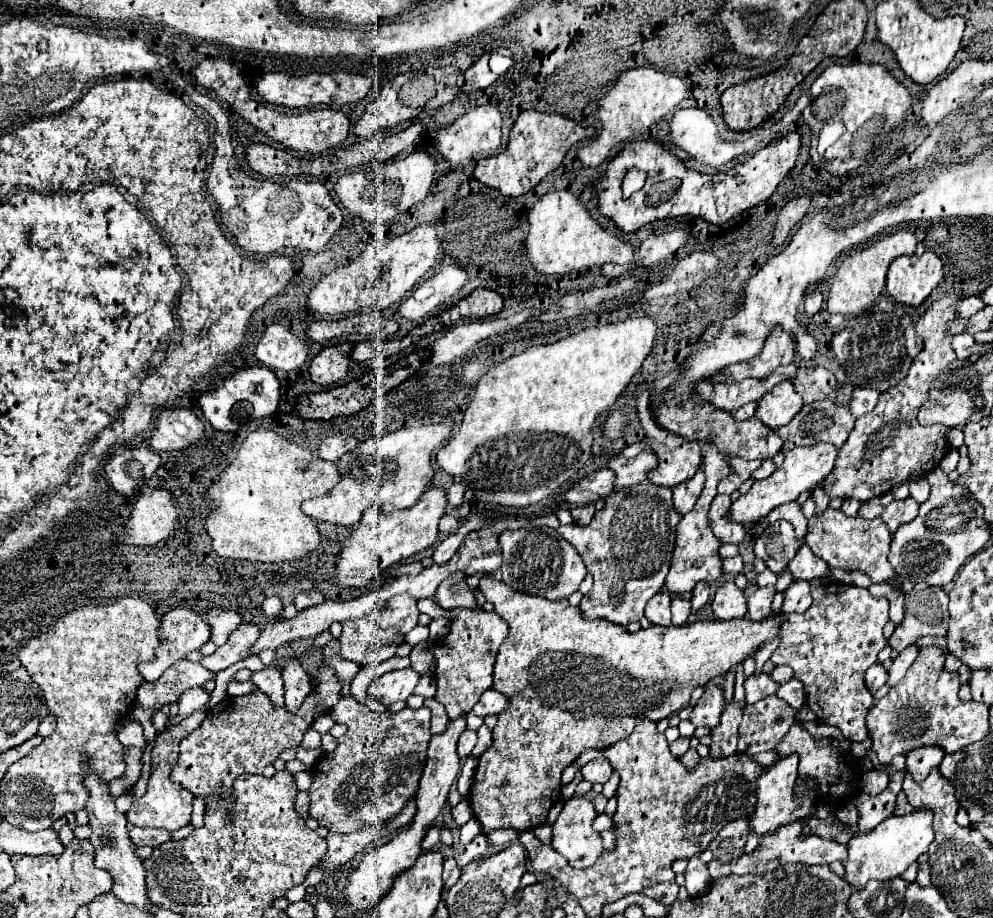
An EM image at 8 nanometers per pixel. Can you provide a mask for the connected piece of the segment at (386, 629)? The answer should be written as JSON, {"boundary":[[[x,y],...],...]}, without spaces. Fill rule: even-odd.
{"boundary":[[[398,594],[398,598],[390,598],[382,610],[374,610],[374,614],[366,614],[366,618],[356,618],[350,622],[342,622],[342,658],[352,660],[356,664],[372,664],[388,660],[396,654],[396,648],[404,642],[404,636],[418,624],[418,608],[410,594]]]}

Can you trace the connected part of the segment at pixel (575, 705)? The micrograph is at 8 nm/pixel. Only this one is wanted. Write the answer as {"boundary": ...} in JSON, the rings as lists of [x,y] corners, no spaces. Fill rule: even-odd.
{"boundary":[[[496,576],[482,578],[480,590],[510,626],[510,634],[500,646],[494,666],[494,690],[504,694],[510,704],[498,714],[498,724],[492,730],[494,744],[480,756],[468,796],[484,832],[498,828],[524,832],[542,826],[548,810],[560,800],[562,770],[574,764],[582,750],[604,750],[628,738],[632,732],[630,716],[660,722],[688,706],[694,688],[706,686],[714,676],[724,676],[732,666],[738,666],[746,656],[754,654],[766,640],[772,640],[780,620],[780,614],[762,622],[746,618],[728,622],[710,620],[686,626],[672,624],[668,628],[650,626],[648,630],[630,634],[624,626],[608,620],[584,620],[580,608],[570,606],[568,600],[546,602],[546,598],[514,592]]]}

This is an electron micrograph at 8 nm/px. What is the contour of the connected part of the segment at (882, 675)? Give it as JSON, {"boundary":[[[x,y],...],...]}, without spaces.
{"boundary":[[[876,662],[866,670],[866,686],[872,694],[876,694],[878,688],[882,688],[886,684],[886,680],[888,680],[888,672],[884,670],[882,664]]]}

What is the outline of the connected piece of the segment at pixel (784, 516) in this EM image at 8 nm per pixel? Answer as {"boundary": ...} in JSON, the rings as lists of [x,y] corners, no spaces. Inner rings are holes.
{"boundary":[[[794,500],[794,502],[786,502],[786,504],[778,506],[778,508],[774,508],[774,510],[766,516],[766,521],[769,525],[774,524],[776,520],[786,520],[786,522],[790,522],[790,524],[794,526],[796,534],[798,534],[798,540],[804,538],[806,528],[808,528],[808,520],[806,520],[806,516],[802,514],[802,506],[800,506],[796,500]]]}

